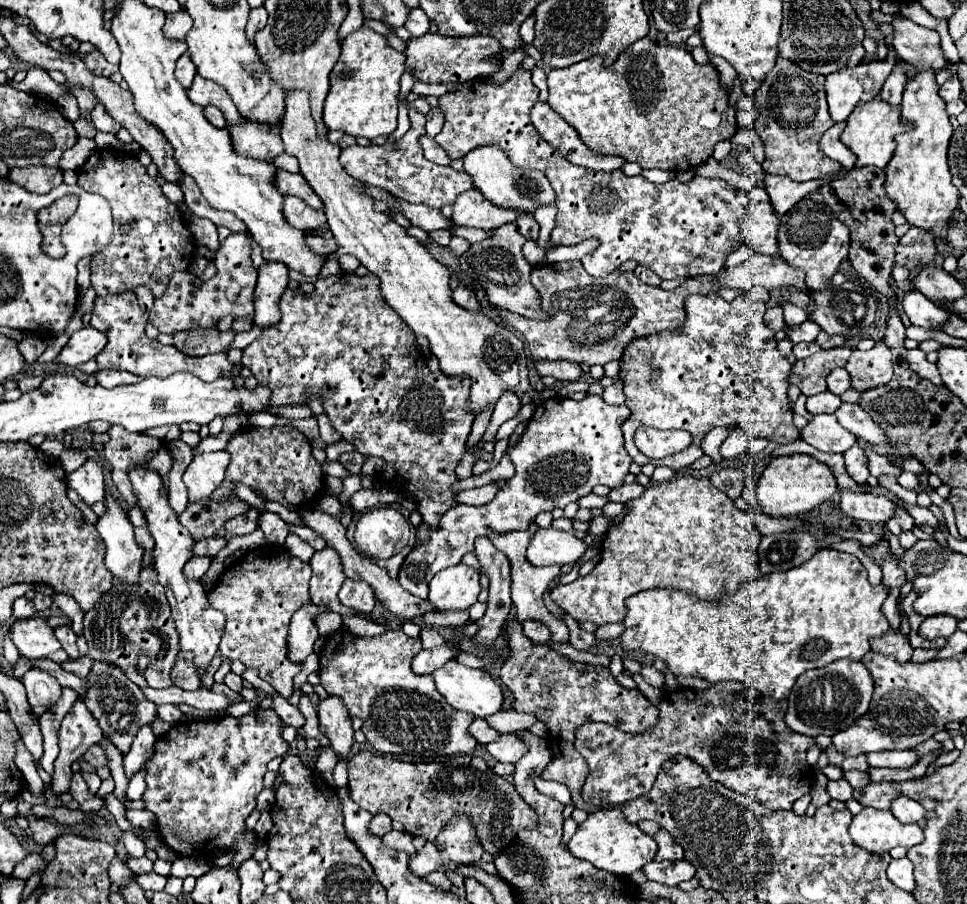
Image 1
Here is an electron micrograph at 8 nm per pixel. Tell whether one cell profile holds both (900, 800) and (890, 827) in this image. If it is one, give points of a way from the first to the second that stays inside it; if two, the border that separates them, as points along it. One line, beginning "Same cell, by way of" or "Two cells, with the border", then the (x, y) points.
Two cells, with the border (890, 809), (891, 813), (893, 813), (893, 815), (895, 815), (895, 817), (899, 819), (899, 821), (901, 821), (901, 823), (918, 823), (922, 825)

